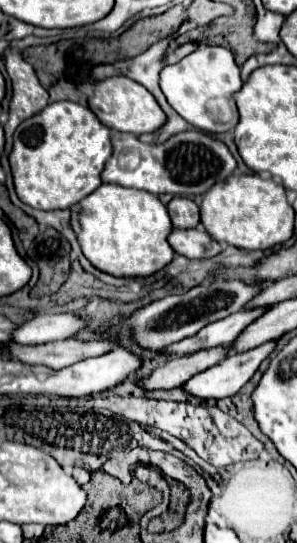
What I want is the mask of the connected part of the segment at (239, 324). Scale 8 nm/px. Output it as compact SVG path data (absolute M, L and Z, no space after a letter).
M267 306L267 308L243 308L243 310L231 314L231 316L223 318L223 320L217 320L215 324L207 324L205 328L201 328L199 334L189 336L189 338L185 338L185 340L181 340L181 342L175 342L175 344L167 346L163 352L167 352L167 354L191 354L191 352L197 352L197 350L203 350L203 348L215 348L215 346L219 346L219 344L231 344L253 320L257 320L259 316L263 316L269 308L271 308L271 306Z

